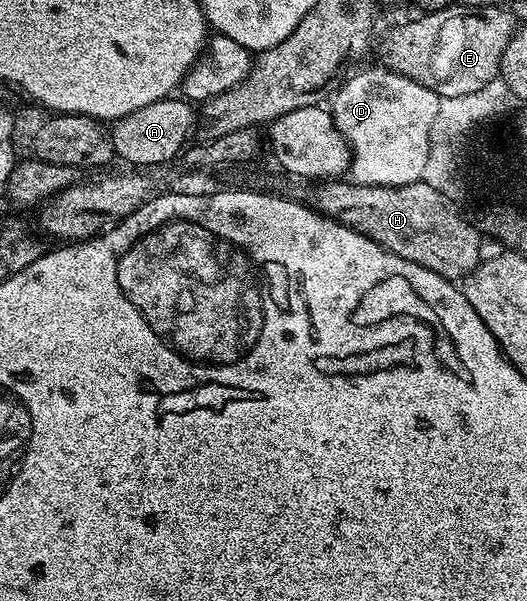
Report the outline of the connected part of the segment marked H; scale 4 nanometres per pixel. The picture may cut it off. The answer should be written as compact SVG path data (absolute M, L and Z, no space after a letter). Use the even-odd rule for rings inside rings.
M325 181L313 191L311 206L326 219L336 219L344 227L358 231L391 253L423 265L450 281L464 280L477 268L476 235L465 229L457 212L436 191L427 187L401 190L374 190L370 184L354 181Z

